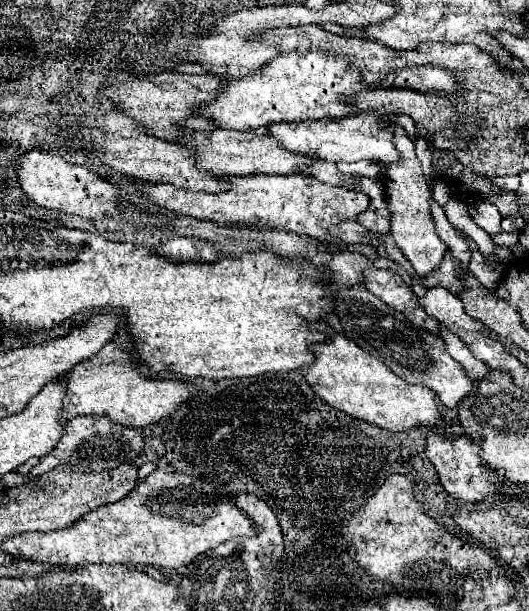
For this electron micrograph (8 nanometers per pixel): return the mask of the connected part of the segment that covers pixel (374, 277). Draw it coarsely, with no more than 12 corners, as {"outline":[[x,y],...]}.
{"outline":[[367,269],[367,289],[429,333],[425,313],[395,269]]}

